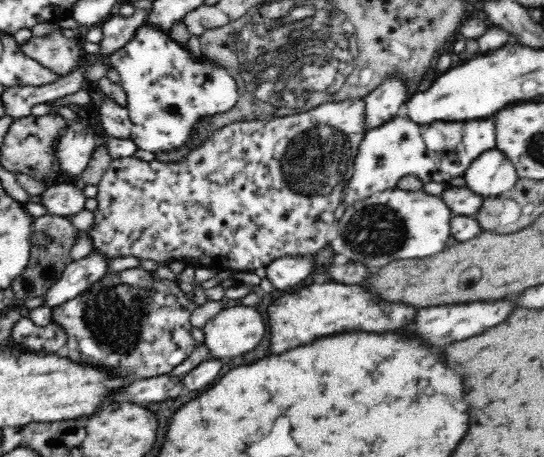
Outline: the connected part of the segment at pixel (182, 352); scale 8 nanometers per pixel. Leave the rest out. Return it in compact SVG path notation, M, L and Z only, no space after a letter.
M140 264L118 272L109 271L82 295L54 308L52 320L61 325L68 335L68 345L64 348L68 358L84 365L90 363L110 369L122 383L128 383L130 377L143 380L144 377L170 374L194 351L197 345L192 335L194 326L190 315L209 300L205 291L201 283L196 283L191 292L191 297L196 300L188 301L177 280L157 280L152 271L146 271Z

